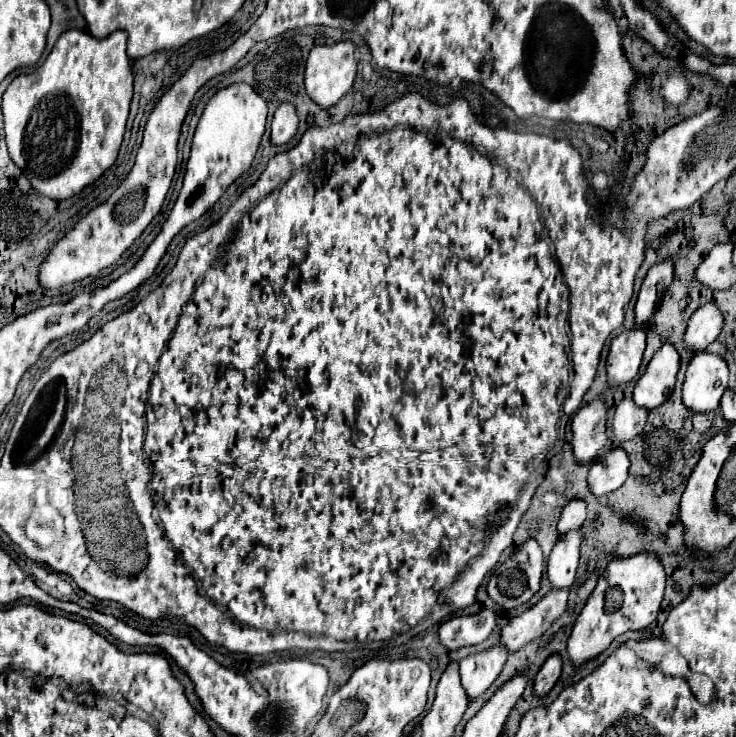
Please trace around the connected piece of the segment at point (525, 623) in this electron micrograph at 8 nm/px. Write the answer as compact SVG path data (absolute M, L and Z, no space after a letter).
M552 590L536 606L532 606L530 610L522 612L518 618L504 624L500 642L508 650L508 654L522 650L526 644L542 636L542 632L546 632L566 610L566 598L568 590L566 592Z

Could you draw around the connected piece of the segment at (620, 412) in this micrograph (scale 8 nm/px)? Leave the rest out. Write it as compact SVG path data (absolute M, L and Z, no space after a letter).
M626 398L618 404L614 420L612 420L612 434L616 438L618 444L636 438L638 434L642 434L642 428L646 424L646 412L642 412L642 408L638 408L632 398Z

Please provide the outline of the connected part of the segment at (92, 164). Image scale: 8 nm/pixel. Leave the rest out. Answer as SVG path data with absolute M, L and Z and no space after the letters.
M68 30L54 44L48 58L32 74L20 74L6 90L2 112L6 144L12 162L24 172L32 188L52 200L66 200L98 180L116 160L132 100L132 68L126 56L126 32L104 40L84 30Z

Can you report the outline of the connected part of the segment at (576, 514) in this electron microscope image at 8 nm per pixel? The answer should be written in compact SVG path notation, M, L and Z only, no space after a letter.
M572 500L562 510L562 518L558 522L558 538L564 538L574 528L580 528L584 520L586 520L586 504L580 500Z

